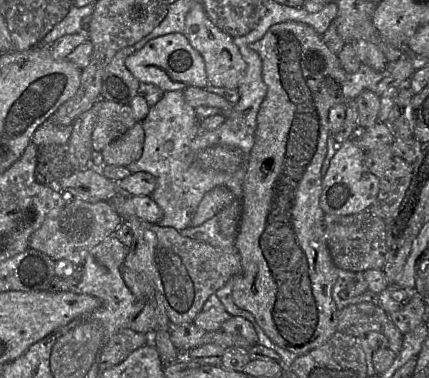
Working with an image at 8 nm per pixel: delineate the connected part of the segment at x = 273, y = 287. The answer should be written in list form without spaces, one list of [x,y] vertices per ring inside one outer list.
[[[286,21],[274,24],[261,39],[250,44],[250,48],[257,52],[261,58],[262,78],[267,87],[267,93],[258,111],[254,144],[246,156],[241,195],[242,214],[234,243],[235,249],[240,254],[241,271],[232,277],[234,278],[232,298],[239,308],[249,311],[254,316],[257,324],[273,343],[297,355],[302,355],[325,343],[337,331],[338,309],[332,298],[332,289],[337,281],[338,268],[334,264],[328,249],[324,222],[325,213],[320,206],[321,168],[328,150],[329,110],[336,104],[345,104],[342,88],[347,73],[342,68],[338,55],[331,52],[323,41],[322,35],[305,23]]]

